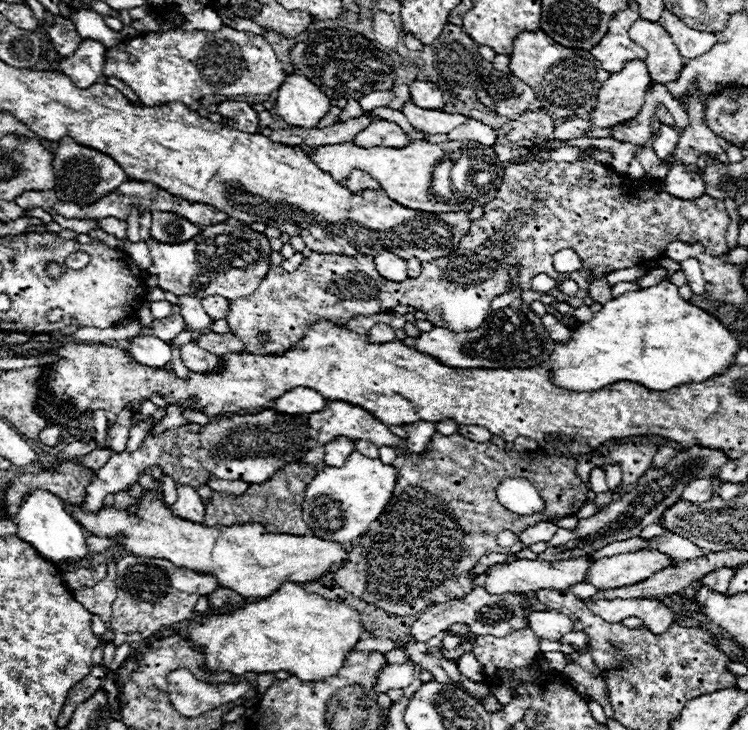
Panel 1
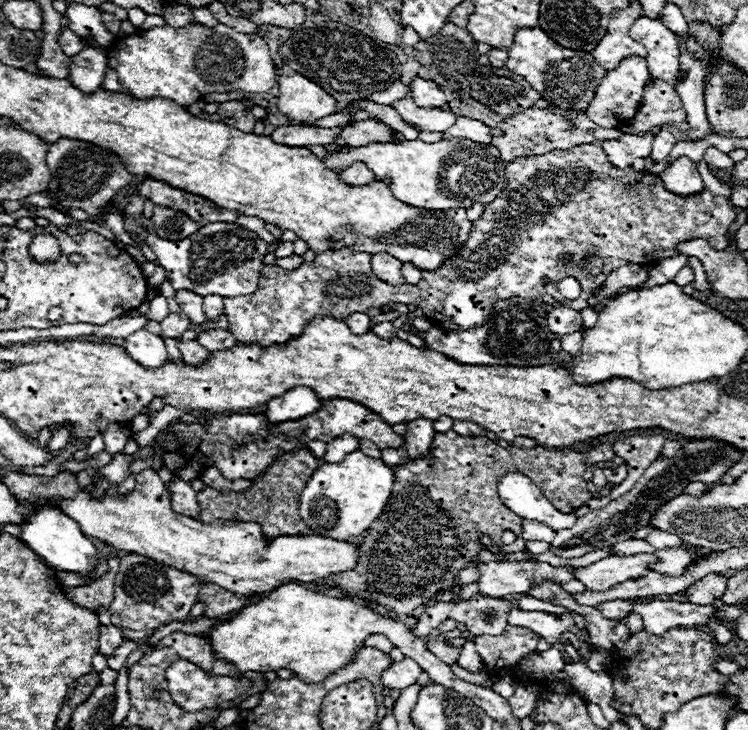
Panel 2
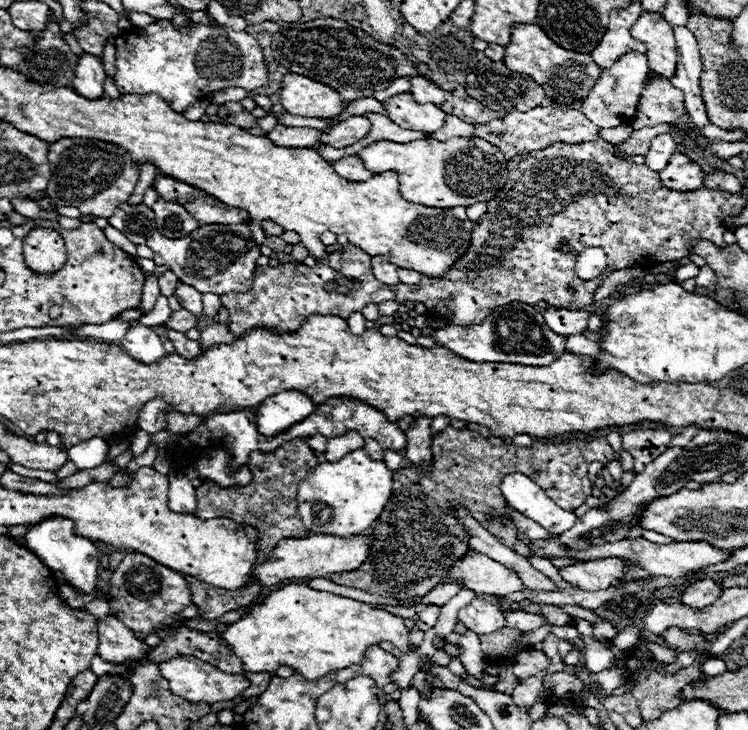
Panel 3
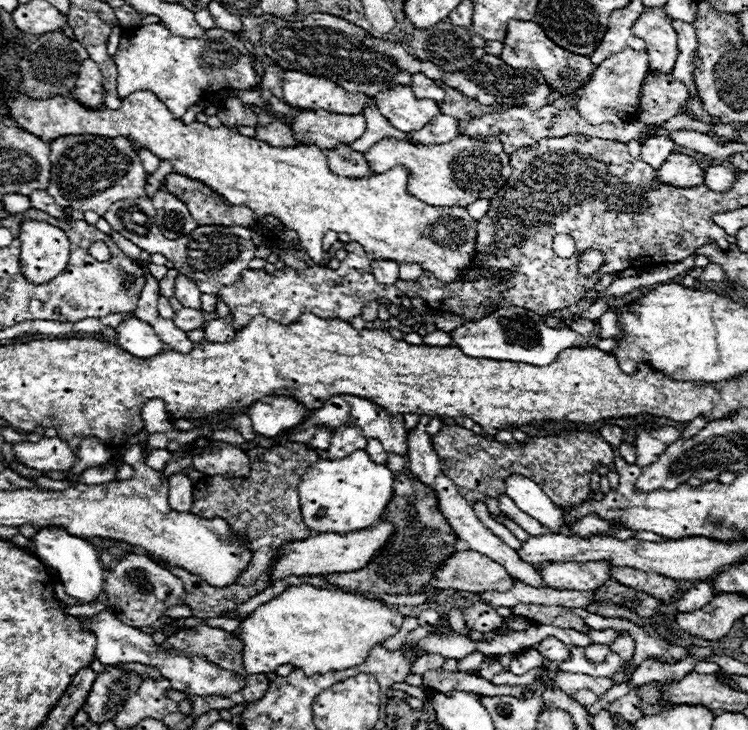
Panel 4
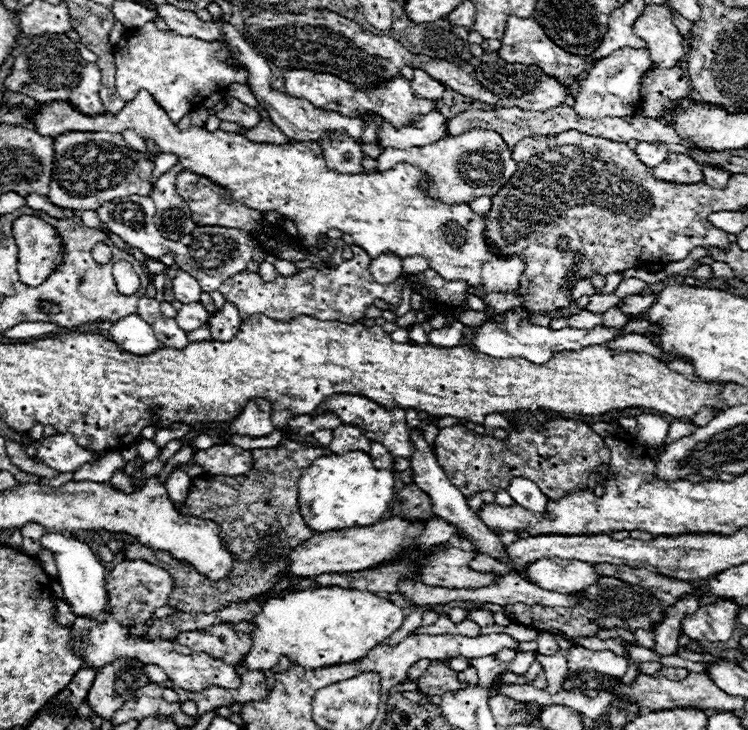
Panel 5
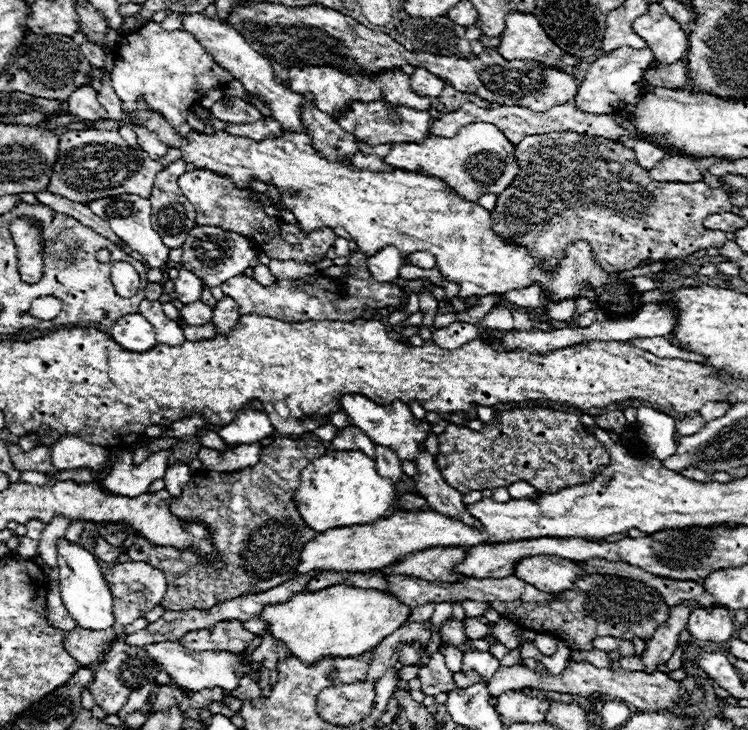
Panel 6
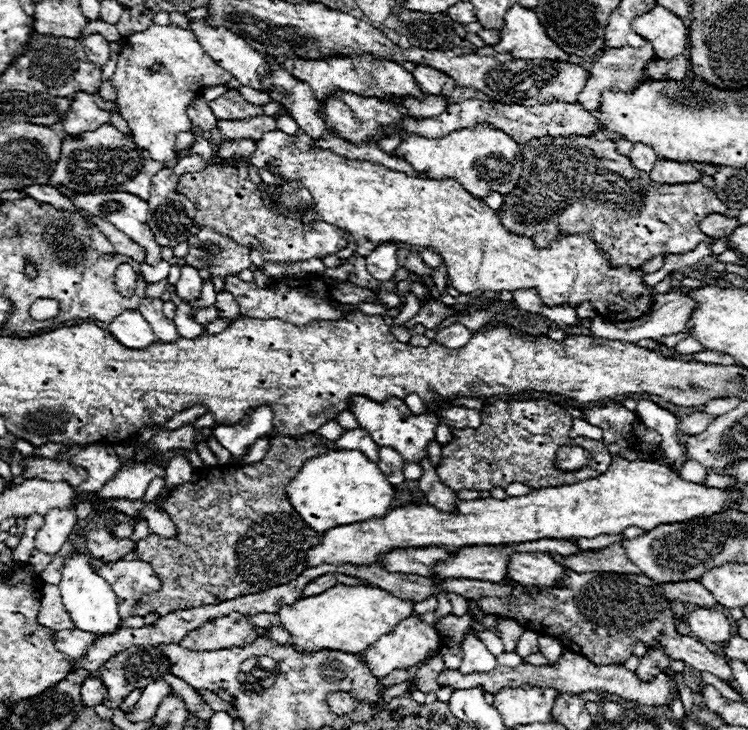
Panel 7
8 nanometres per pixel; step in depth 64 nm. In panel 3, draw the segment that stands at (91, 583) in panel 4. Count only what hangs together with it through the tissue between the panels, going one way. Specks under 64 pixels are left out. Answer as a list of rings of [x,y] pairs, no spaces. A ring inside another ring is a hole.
[[[50,518],[44,520],[42,524],[34,524],[34,528],[28,530],[26,538],[26,548],[34,552],[50,570],[62,572],[66,582],[80,594],[90,594],[96,590],[98,584],[98,550],[88,538],[80,538],[74,534],[72,522],[66,518]]]

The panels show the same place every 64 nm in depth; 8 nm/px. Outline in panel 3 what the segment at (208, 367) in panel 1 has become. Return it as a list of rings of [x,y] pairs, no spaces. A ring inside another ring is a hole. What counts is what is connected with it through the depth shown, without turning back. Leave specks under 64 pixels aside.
[[[162,324],[162,328],[166,330],[166,336],[170,338],[170,342],[174,344],[174,348],[176,348],[176,352],[178,352],[180,356],[184,356],[184,358],[194,358],[194,356],[198,356],[198,352],[202,352],[202,346],[200,346],[198,342],[194,342],[194,340],[188,340],[182,332],[170,330],[170,328],[166,328],[164,324]]]

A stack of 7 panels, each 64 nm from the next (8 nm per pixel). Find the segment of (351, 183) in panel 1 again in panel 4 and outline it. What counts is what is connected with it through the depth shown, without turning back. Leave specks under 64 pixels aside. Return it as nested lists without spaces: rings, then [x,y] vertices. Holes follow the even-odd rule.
[[[338,144],[336,148],[326,150],[326,160],[328,160],[328,168],[342,176],[358,178],[372,174],[372,170],[364,160],[364,152],[352,150],[350,144]]]

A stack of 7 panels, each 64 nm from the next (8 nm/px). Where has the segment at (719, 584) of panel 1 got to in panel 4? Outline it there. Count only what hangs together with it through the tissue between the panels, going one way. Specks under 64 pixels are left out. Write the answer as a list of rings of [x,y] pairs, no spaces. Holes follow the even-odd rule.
[[[698,582],[676,600],[676,612],[694,612],[706,606],[714,598],[714,594],[716,592],[714,588],[710,588],[710,582]]]

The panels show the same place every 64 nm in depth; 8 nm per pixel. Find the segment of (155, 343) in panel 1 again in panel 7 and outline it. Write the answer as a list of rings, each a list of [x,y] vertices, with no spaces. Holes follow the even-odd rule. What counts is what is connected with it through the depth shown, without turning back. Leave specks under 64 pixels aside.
[[[126,310],[118,314],[110,322],[108,332],[112,332],[116,340],[122,342],[126,348],[146,348],[148,344],[156,342],[150,324],[136,310]]]

